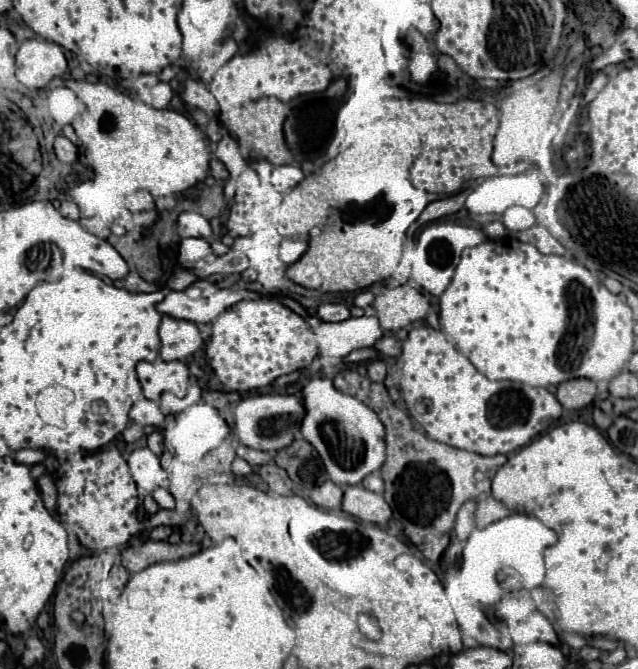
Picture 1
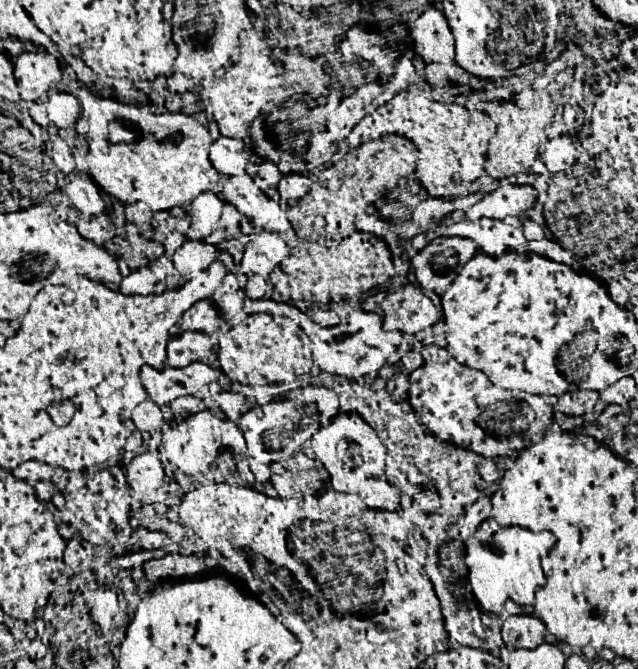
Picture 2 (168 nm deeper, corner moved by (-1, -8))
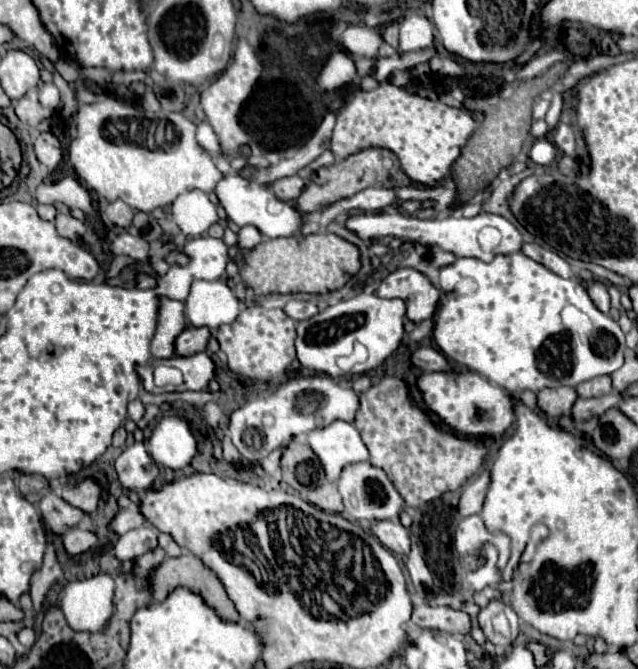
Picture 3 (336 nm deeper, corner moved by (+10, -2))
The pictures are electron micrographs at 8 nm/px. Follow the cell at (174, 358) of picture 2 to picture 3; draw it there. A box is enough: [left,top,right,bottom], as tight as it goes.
[174,326,210,356]

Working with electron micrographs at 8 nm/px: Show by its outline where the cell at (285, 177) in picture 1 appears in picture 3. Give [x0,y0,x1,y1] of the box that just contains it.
[270,176,306,202]

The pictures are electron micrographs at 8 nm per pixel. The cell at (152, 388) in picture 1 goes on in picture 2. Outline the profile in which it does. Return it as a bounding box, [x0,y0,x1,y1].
[141,362,209,406]

